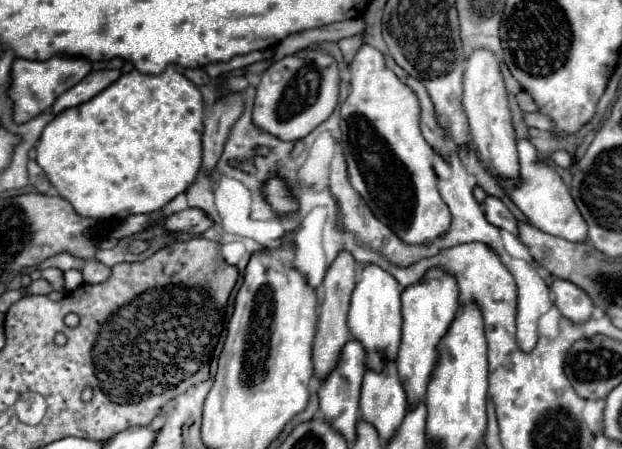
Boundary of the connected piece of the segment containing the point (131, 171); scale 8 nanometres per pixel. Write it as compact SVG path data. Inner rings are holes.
M167 66L157 76L131 70L113 82L113 86L107 86L101 94L97 94L97 98L57 114L45 126L35 150L37 164L45 170L59 196L69 200L77 214L97 220L123 220L133 214L161 210L167 202L171 202L195 182L201 168L201 136L201 92L193 82L179 74L175 66Z

